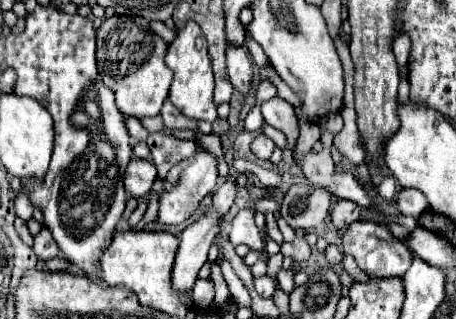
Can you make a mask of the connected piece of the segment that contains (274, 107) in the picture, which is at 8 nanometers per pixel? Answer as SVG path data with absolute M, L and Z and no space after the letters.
M272 98L272 100L262 102L262 114L264 114L266 124L274 126L286 136L290 152L294 152L296 142L298 142L298 118L296 118L294 108L282 98Z

